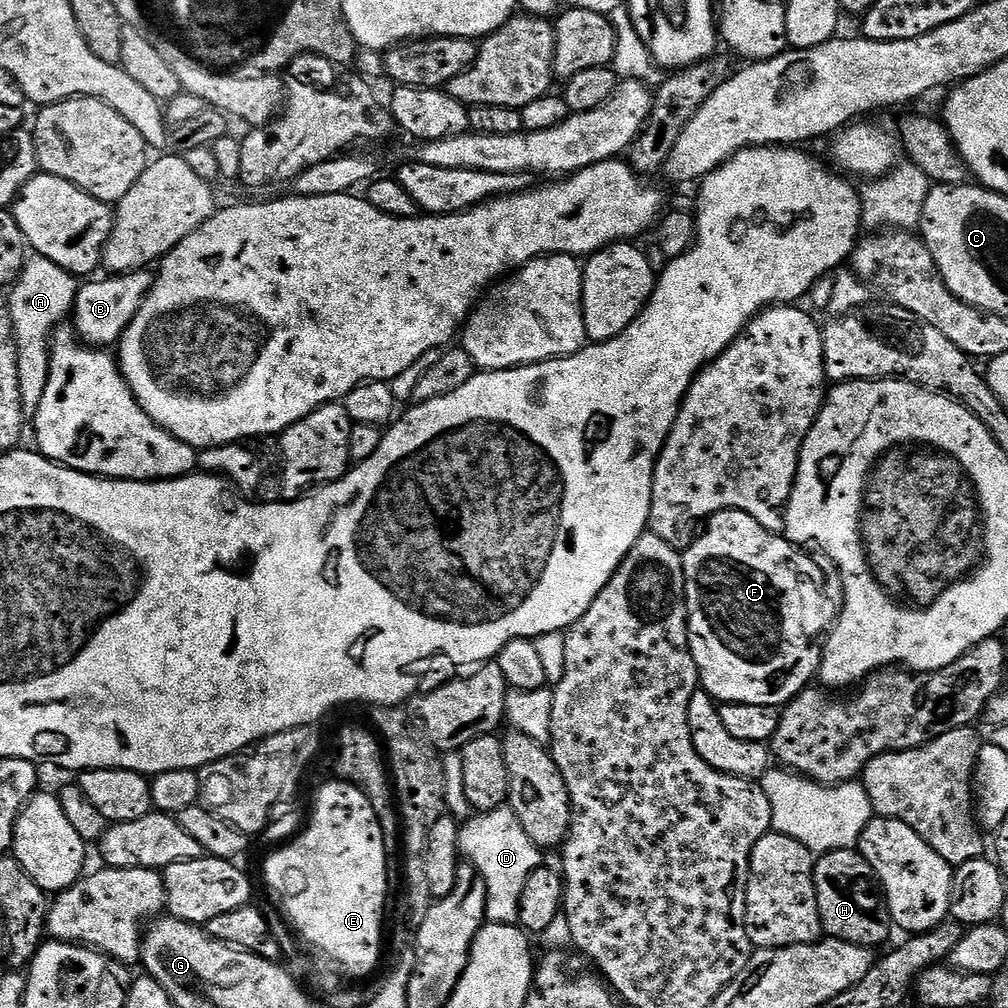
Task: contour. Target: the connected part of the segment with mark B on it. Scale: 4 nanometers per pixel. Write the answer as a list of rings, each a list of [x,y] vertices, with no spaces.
[[[148,270],[122,272],[107,277],[109,280],[89,279],[81,283],[76,290],[76,306],[74,309],[74,332],[85,345],[101,350],[115,345],[130,322],[138,314],[142,302],[152,289],[153,273]]]

